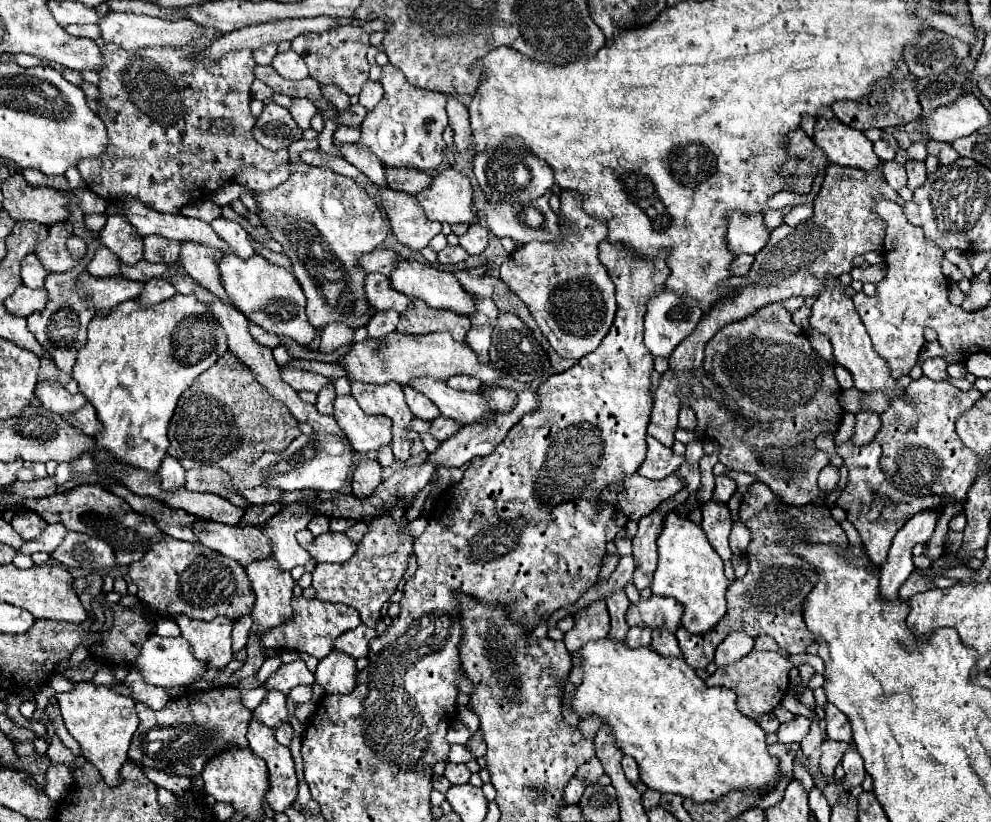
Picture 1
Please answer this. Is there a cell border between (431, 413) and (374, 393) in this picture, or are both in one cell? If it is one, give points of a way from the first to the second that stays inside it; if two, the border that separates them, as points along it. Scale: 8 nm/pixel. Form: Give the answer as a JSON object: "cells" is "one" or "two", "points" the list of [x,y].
{"cells":"two","points":[[404,385],[403,390],[405,400],[407,406],[409,407],[409,410],[411,410],[411,412],[413,413],[414,418]]}

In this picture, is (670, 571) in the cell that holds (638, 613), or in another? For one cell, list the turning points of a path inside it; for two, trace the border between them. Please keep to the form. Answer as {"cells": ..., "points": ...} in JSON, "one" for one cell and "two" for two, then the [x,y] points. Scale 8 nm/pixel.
{"cells":"two","points":[[652,594],[656,594],[657,596],[673,597],[675,598],[675,600],[678,600],[683,605],[684,612],[680,621],[680,627]]}

